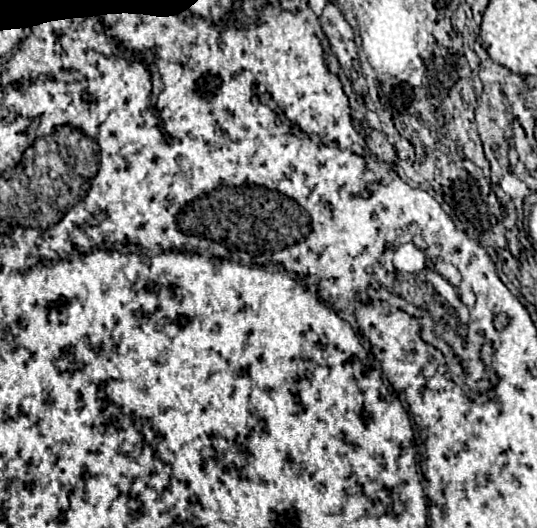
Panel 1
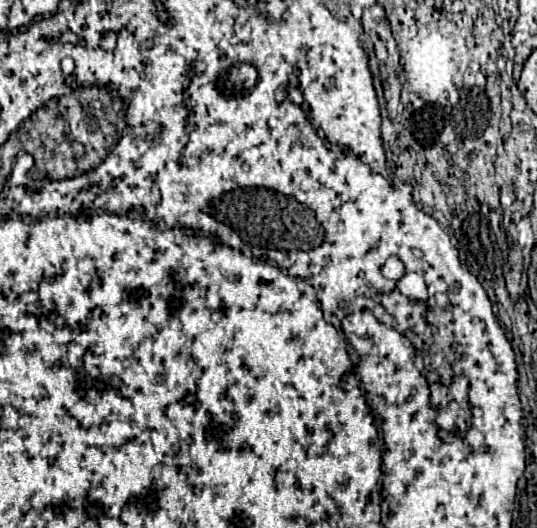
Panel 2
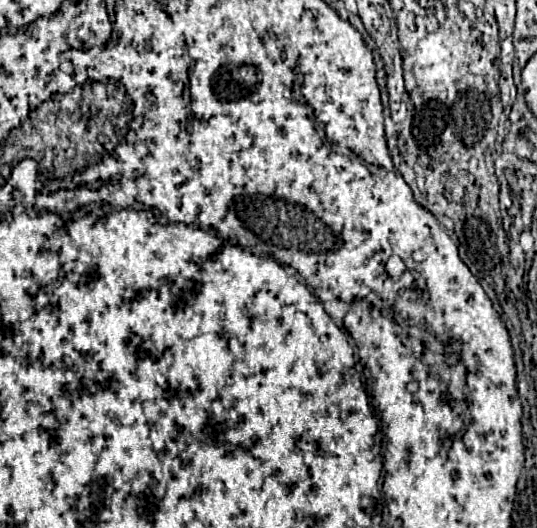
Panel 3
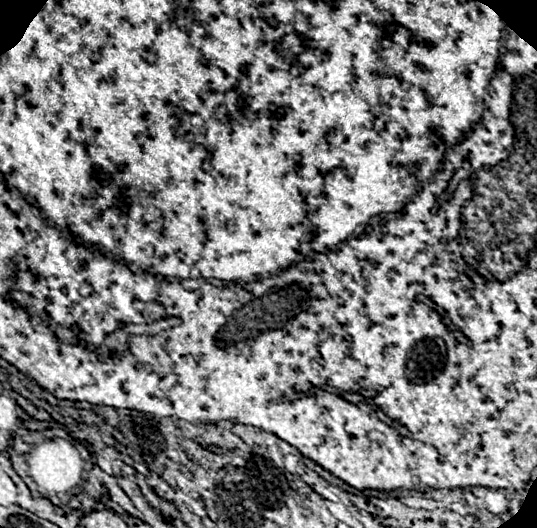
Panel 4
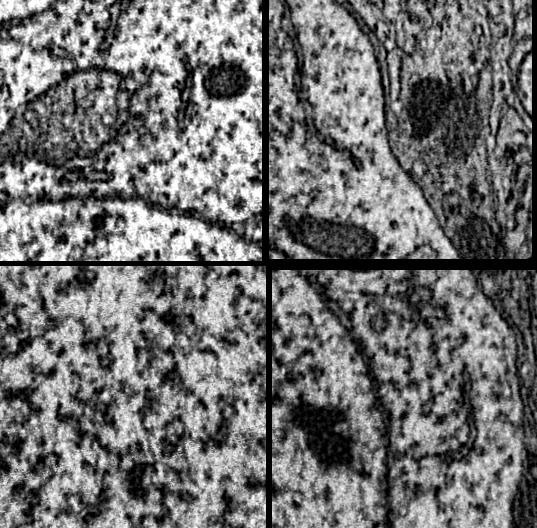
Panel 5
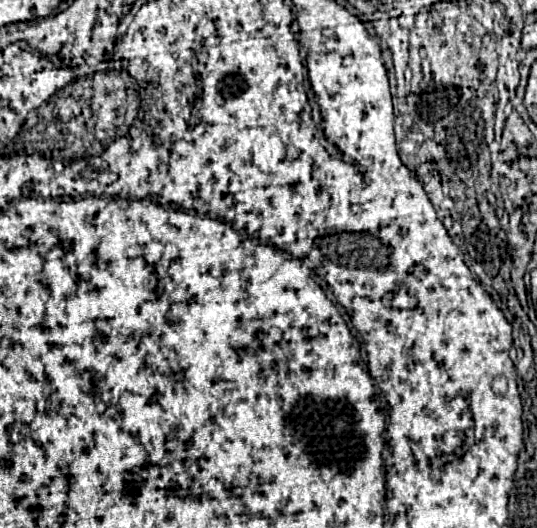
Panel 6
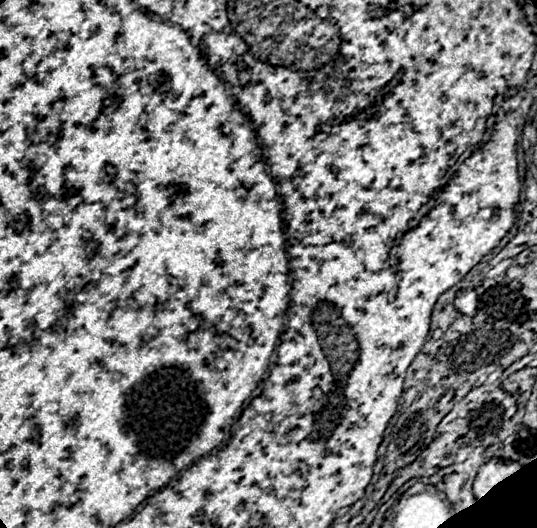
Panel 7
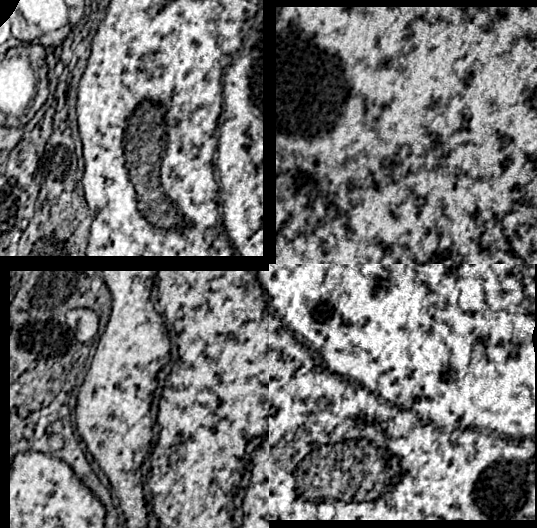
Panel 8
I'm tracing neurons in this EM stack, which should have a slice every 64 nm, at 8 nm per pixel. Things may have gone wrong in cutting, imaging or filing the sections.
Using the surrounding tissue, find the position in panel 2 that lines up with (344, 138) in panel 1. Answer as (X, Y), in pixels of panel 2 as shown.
(366, 154)

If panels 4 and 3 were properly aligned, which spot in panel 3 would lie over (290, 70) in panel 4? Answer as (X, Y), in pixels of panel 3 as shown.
(111, 380)

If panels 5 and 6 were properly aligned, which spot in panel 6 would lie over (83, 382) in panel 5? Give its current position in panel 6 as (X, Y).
(86, 381)

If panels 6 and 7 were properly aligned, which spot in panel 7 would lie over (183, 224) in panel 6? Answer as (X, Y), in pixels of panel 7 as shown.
(250, 172)

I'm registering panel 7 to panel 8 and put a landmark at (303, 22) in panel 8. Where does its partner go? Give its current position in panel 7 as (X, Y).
(134, 474)

